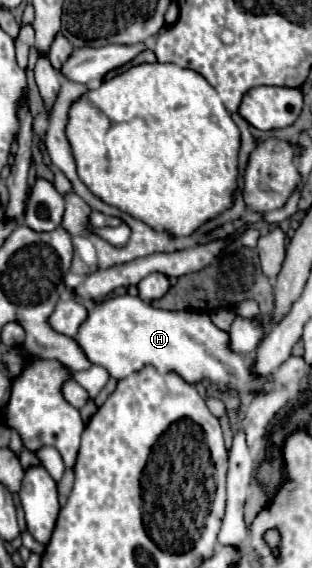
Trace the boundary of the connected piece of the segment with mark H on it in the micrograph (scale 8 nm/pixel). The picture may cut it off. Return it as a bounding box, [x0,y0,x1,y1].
[76,295,264,393]

